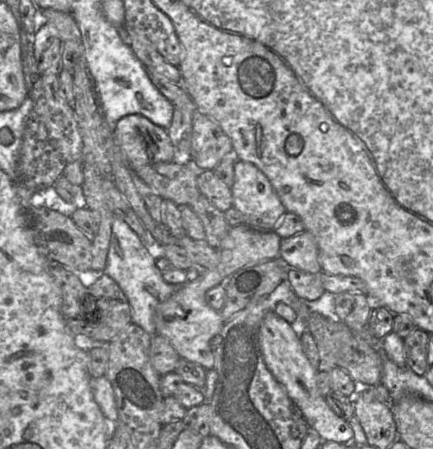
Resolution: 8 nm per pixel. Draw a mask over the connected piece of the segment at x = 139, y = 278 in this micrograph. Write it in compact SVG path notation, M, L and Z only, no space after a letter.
M114 217L104 273L113 279L125 294L131 307L132 323L140 326L151 336L156 334L157 305L182 286L169 284L164 280L162 272L156 266L158 255L124 220Z

